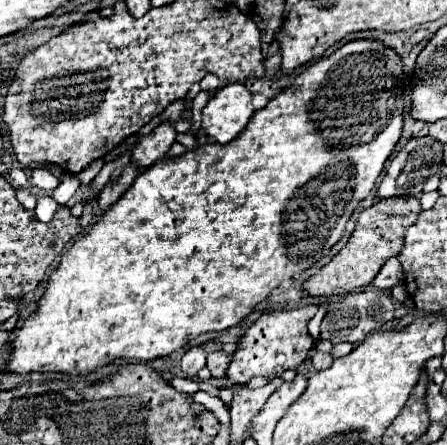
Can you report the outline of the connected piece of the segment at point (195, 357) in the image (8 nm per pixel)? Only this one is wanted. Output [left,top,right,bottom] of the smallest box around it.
[180,346,206,378]

